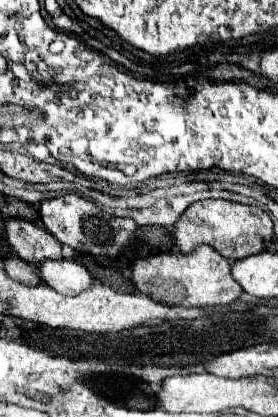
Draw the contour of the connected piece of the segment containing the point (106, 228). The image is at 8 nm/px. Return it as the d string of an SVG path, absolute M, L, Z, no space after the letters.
M66 194L54 200L44 200L40 204L40 218L46 226L46 230L52 232L52 236L60 244L68 244L76 252L86 252L92 256L104 256L104 258L116 258L134 238L134 232L138 224L130 218L116 218L108 214L106 210L98 208L94 202L84 200L76 194Z

